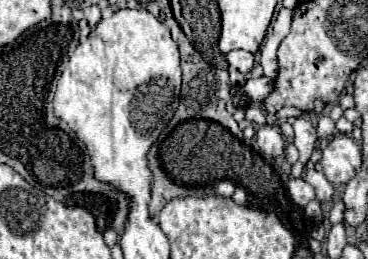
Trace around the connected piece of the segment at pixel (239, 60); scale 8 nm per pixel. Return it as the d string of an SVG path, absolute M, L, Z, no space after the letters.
M233 50L233 52L227 54L227 62L229 62L229 66L233 66L233 68L237 68L239 72L247 74L247 72L253 68L255 58L253 58L251 52L245 52L245 50Z

